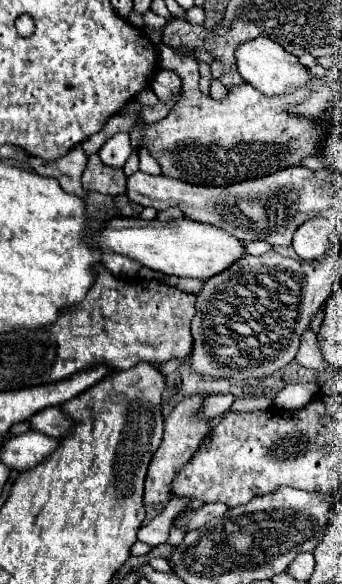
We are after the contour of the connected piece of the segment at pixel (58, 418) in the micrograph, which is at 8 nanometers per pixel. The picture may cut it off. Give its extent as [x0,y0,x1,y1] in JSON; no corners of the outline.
[28,408,70,438]

